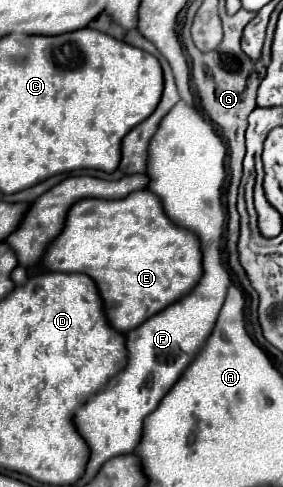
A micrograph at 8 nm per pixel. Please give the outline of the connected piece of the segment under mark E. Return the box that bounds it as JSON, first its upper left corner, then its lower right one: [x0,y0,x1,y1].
[40,192,202,332]

